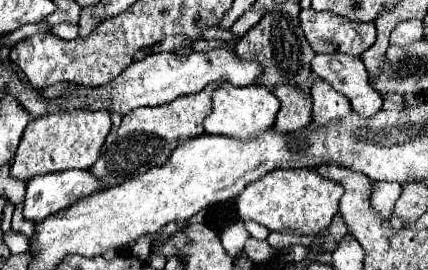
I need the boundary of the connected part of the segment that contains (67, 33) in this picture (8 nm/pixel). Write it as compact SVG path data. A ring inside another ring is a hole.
M62 23L62 24L56 25L51 29L51 32L54 35L57 35L58 37L64 40L75 39L78 35L78 31L79 31L78 24L73 25L68 23Z

